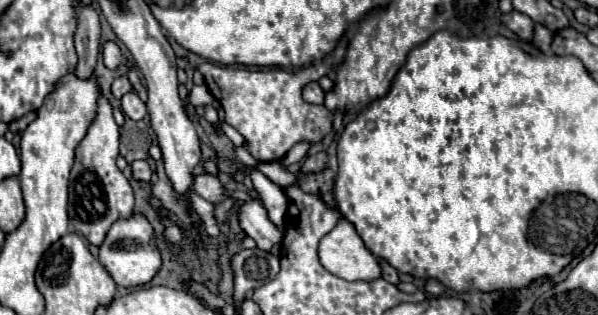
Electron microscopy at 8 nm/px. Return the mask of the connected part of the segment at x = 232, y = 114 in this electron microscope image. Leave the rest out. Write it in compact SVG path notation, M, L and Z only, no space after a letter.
M347 35L341 37L337 47L323 61L293 71L285 69L249 71L249 69L221 67L215 63L203 63L199 71L203 73L205 85L209 87L211 95L221 103L225 111L225 121L247 139L249 143L247 149L259 161L281 161L295 143L299 141L319 143L331 131L331 121L333 121L331 111L325 105L313 105L303 101L301 89L311 81L319 81L333 67L339 67L343 63L345 49L347 49Z

